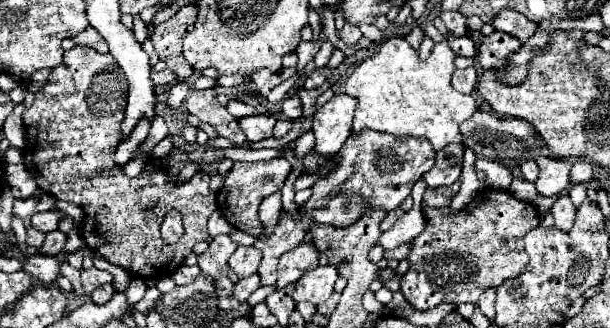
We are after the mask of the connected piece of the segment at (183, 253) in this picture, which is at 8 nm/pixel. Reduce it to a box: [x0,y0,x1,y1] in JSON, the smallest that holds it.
[23,47,217,281]

